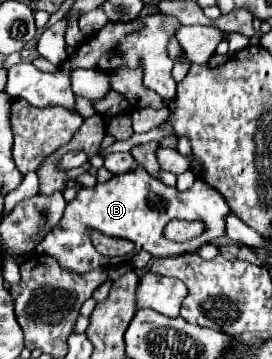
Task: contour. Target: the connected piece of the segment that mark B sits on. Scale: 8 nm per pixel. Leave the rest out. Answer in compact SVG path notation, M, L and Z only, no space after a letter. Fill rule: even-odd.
M137 166L131 172L117 174L103 184L95 184L93 188L81 188L77 192L77 198L67 204L59 224L37 246L37 254L47 254L47 256L55 258L63 270L73 272L73 274L83 274L83 272L91 272L97 268L125 264L141 250L149 252L153 258L191 254L191 252L197 252L203 244L211 244L213 240L223 238L227 234L225 218L229 216L229 212L231 210L227 208L223 196L219 192L215 192L213 188L209 188L207 184L195 182L189 190L179 192L177 188L159 182L157 178L149 176L141 166ZM171 218L203 220L207 230L203 232L203 236L199 236L197 240L191 240L191 242L183 242L183 244L169 242L163 238L163 228ZM89 228L95 228L107 236L131 240L135 244L135 250L121 258L101 256L89 240L89 234L87 234Z

